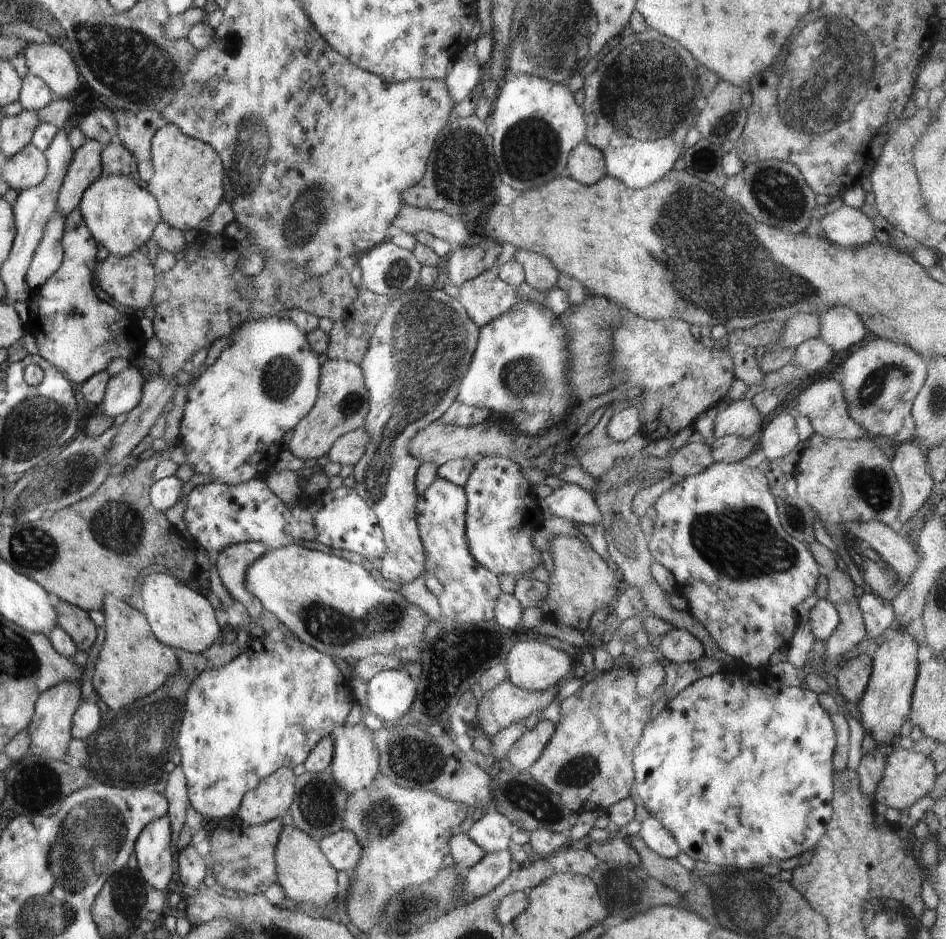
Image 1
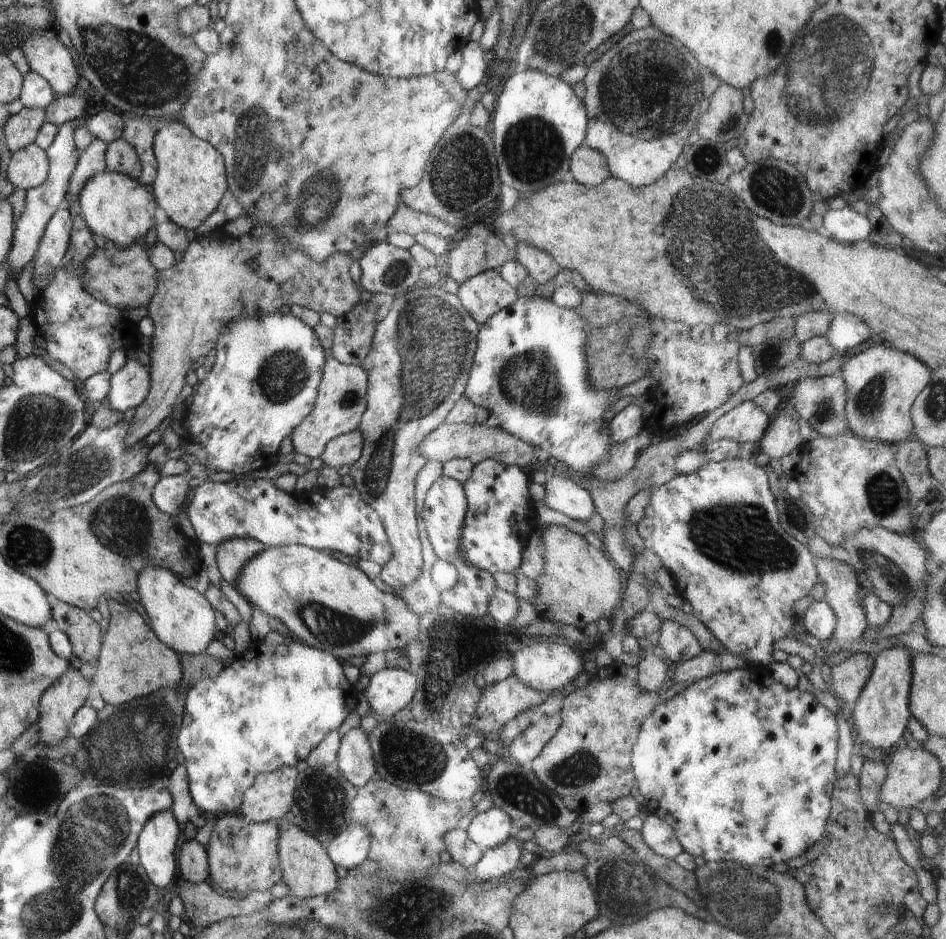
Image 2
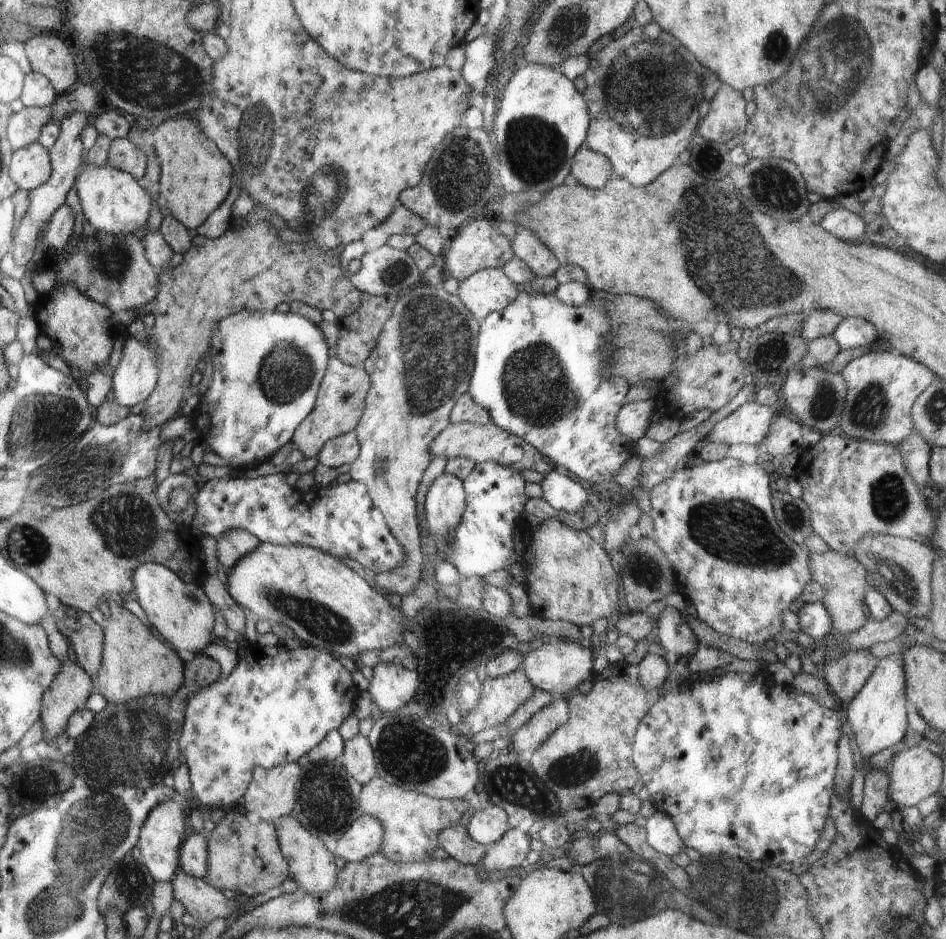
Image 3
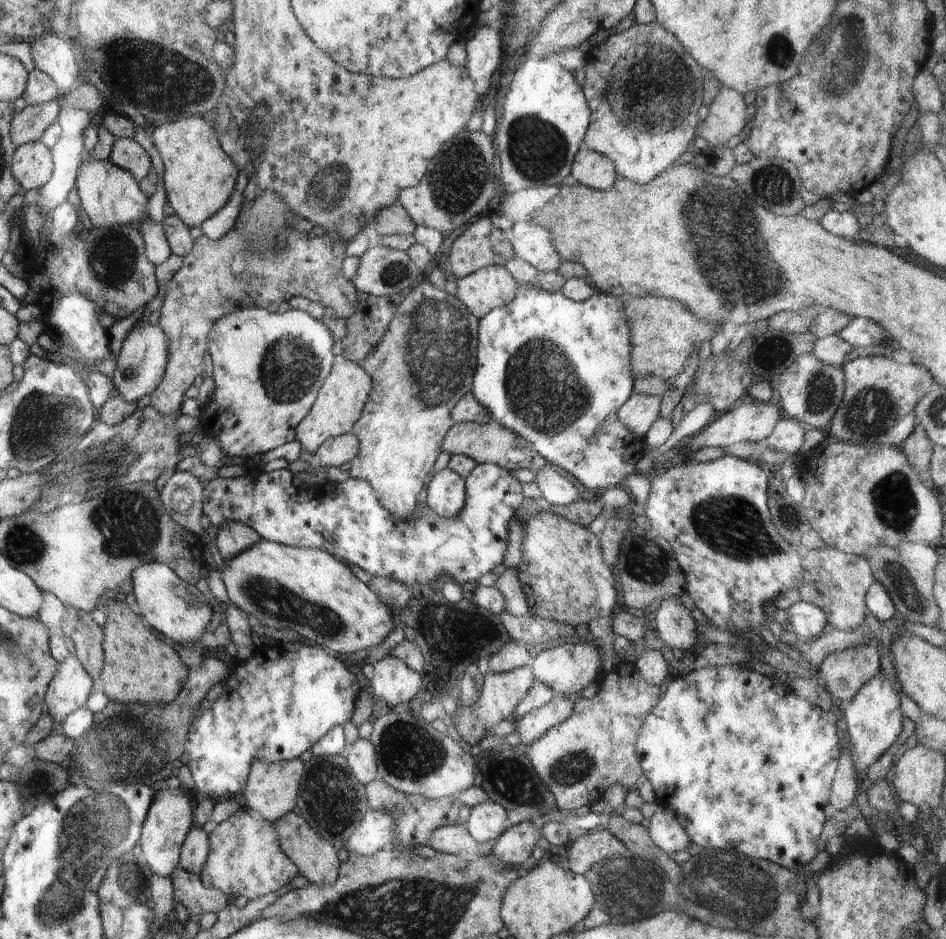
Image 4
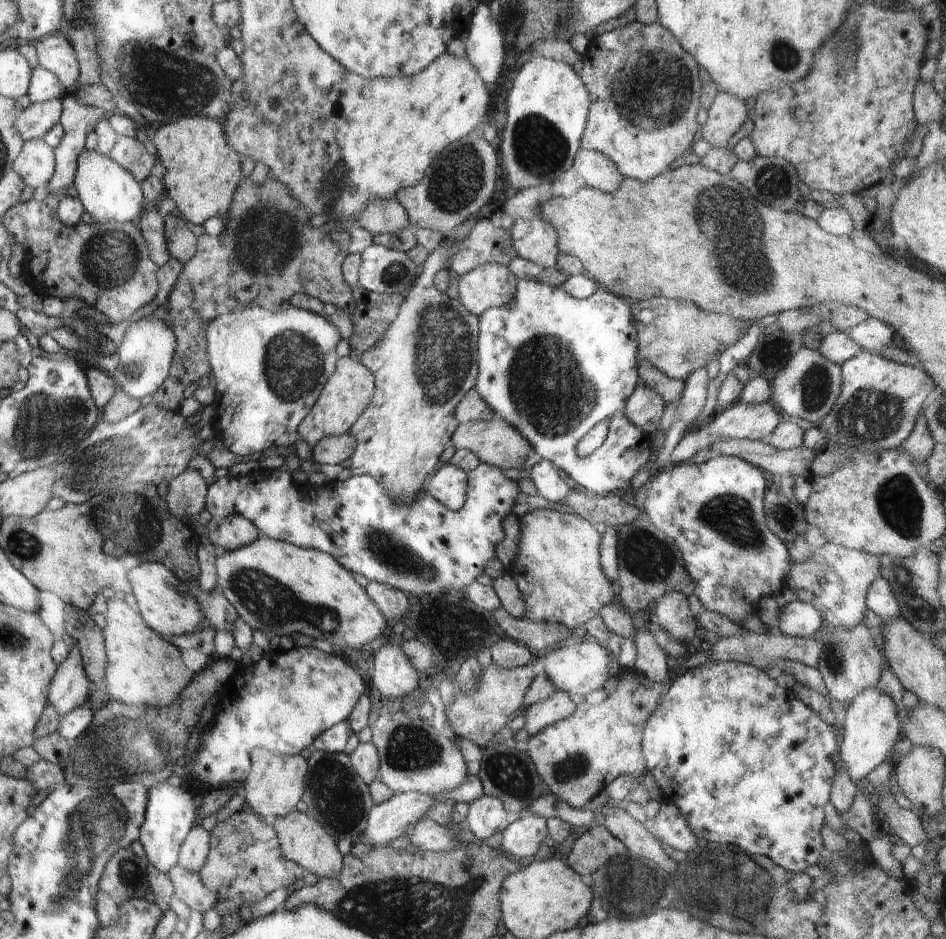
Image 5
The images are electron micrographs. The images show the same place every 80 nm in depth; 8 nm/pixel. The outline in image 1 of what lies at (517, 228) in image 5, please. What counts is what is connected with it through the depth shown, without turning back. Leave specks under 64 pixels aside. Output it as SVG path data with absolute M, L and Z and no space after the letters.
M517 249L514 260L522 265L525 282L532 288L548 291L555 286L560 272L552 266L552 262L546 256L534 254L526 249Z

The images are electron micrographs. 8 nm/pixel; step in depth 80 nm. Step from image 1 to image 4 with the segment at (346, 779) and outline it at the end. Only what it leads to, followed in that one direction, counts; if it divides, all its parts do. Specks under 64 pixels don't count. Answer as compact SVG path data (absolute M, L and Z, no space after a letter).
M358 738L344 754L352 776L362 785L373 782L378 777L377 755L370 740Z

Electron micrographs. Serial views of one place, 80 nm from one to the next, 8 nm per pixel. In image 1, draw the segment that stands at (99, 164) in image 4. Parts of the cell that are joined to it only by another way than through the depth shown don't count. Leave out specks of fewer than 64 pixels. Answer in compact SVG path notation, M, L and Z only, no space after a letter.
M101 176L84 191L80 210L92 236L114 256L130 255L153 236L154 226L159 224L156 197L140 188L129 176Z

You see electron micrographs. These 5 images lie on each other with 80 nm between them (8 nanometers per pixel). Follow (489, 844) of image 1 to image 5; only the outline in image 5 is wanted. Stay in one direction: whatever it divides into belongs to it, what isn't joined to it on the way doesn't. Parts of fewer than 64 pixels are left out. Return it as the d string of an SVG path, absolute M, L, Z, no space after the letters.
M482 795L470 802L466 827L476 838L485 842L496 832L502 833L516 818L515 814L504 809L498 798Z

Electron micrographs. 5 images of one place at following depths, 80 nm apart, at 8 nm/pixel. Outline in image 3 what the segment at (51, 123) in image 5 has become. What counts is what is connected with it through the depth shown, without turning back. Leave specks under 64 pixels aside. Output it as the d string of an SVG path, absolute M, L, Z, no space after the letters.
M54 106L24 107L17 114L12 114L10 123L7 125L7 140L13 151L37 143L42 135L43 128L54 121Z

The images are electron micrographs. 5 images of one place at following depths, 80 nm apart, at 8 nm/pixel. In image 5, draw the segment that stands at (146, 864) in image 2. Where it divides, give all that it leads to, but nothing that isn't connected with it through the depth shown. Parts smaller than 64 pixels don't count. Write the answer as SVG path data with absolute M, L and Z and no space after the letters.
M164 781L151 790L150 803L147 807L147 817L144 820L139 841L144 847L144 853L150 865L158 871L168 874L178 864L178 852L180 846L186 842L186 834L191 832L196 822L196 804L192 800L192 794L183 786L172 786Z

